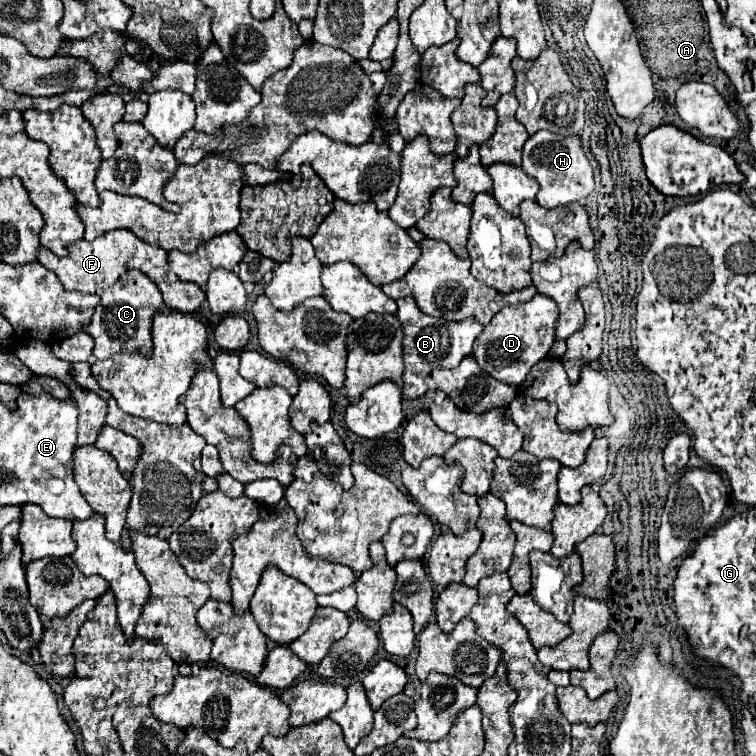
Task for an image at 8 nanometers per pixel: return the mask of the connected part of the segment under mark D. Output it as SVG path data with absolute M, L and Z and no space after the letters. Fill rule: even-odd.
M535 295L531 301L521 305L503 307L491 323L483 329L483 333L473 343L473 357L479 367L491 375L493 379L521 387L527 373L535 363L549 355L551 345L555 343L555 319L557 319L555 301L545 295Z

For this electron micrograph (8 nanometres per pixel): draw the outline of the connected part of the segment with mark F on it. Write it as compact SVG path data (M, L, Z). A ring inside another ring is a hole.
M109 231L109 235L101 235L95 241L79 241L69 247L67 257L57 257L45 247L39 251L39 263L43 263L47 269L51 269L67 287L67 291L81 291L81 293L97 293L99 289L115 283L125 271L129 269L139 269L145 275L151 277L151 281L159 287L163 293L163 301L169 309L173 311L183 311L183 313L195 313L201 303L205 301L205 293L201 287L195 287L193 283L183 283L169 267L167 261L167 251L161 251L153 245L143 243L139 237L131 235L131 231Z

